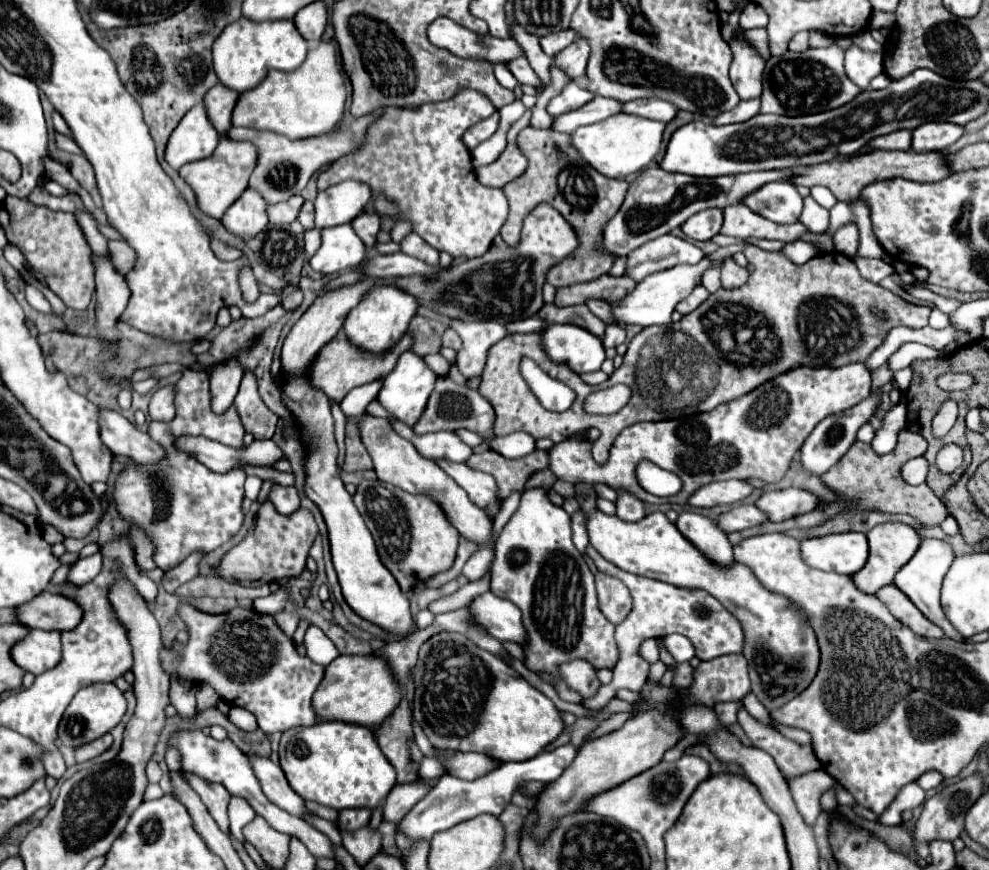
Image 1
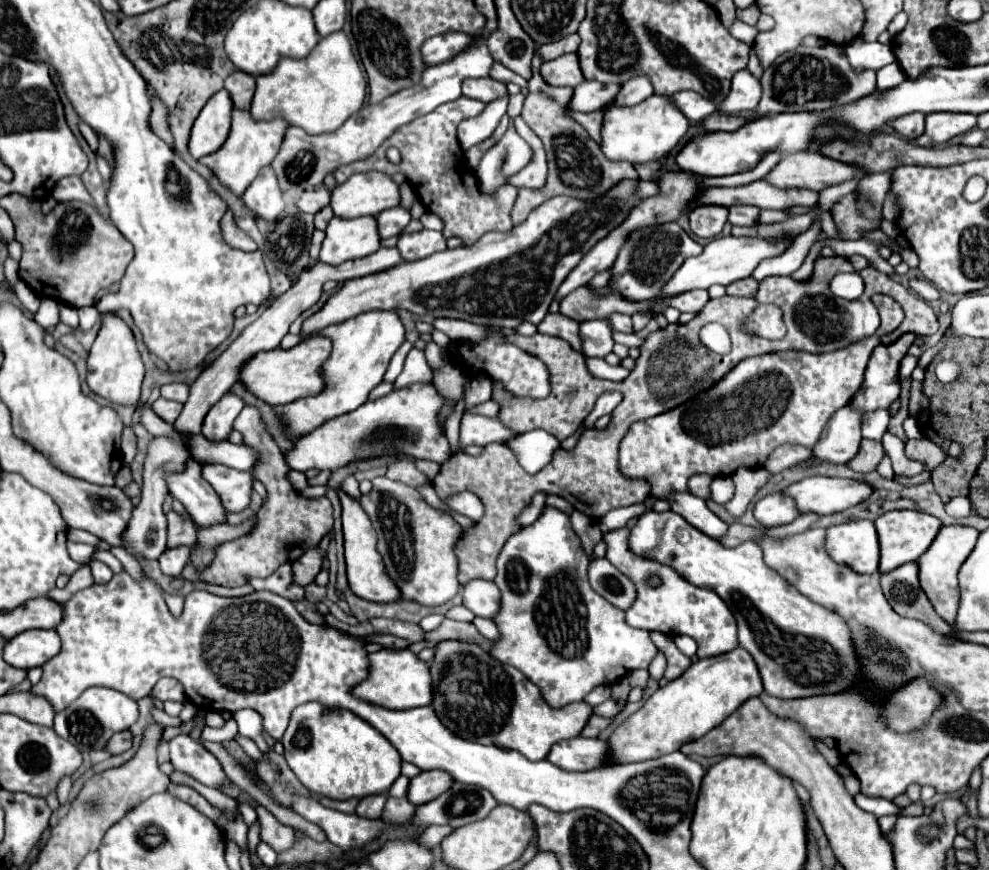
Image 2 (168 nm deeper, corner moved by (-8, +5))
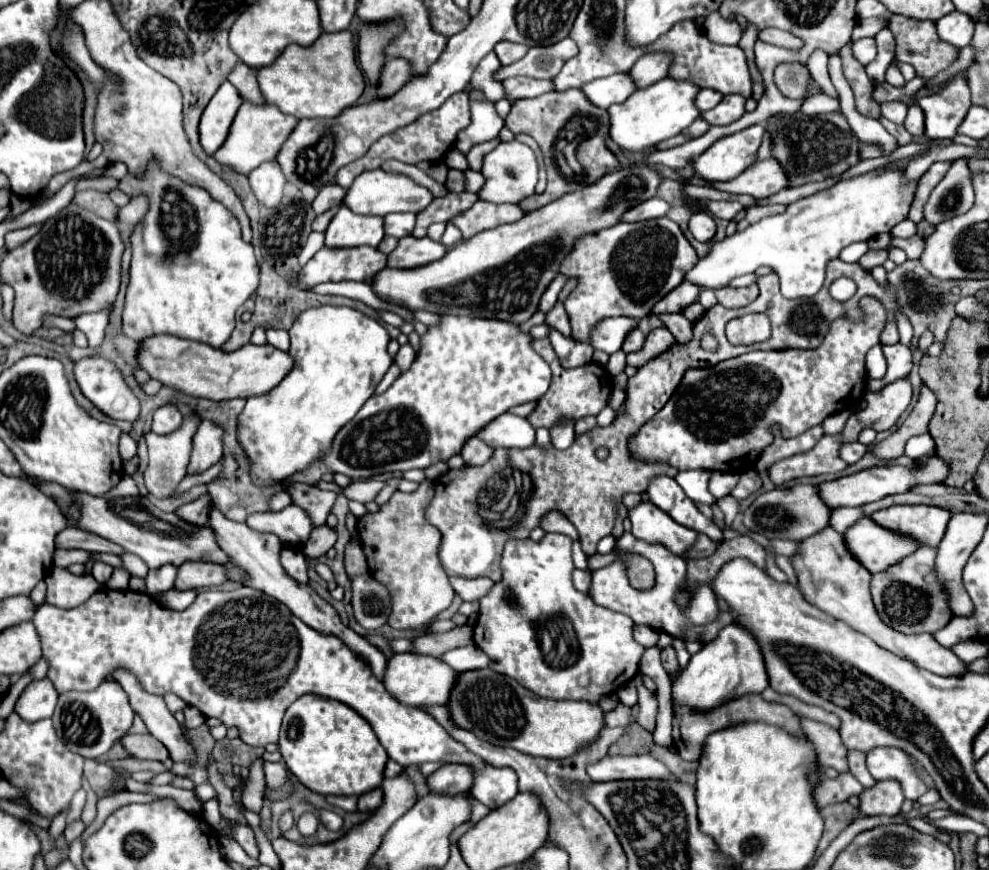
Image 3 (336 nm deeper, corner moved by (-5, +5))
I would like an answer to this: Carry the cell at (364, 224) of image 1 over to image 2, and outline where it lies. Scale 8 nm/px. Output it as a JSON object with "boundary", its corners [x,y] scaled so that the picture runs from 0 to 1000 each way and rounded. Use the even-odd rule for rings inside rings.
{"boundary":[[[405,237],[387,241],[387,244],[381,248],[383,271],[385,271],[385,274],[403,271],[405,264],[414,257],[414,253],[416,253],[416,246],[414,246],[410,239],[405,239]]]}

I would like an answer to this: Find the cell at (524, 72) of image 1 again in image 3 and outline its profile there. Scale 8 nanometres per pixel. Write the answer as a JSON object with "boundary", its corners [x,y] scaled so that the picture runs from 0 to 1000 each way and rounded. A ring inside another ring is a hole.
{"boundary":[[[504,48],[504,53],[499,53],[499,60],[510,76],[526,69],[532,62],[532,57],[534,57],[532,53],[524,53],[524,51],[516,51],[516,48]]]}

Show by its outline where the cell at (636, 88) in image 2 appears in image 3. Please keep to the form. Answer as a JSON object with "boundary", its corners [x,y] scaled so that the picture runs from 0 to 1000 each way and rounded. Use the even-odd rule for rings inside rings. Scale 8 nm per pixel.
{"boundary":[[[673,60],[651,62],[639,76],[637,87],[641,90],[641,94],[643,94],[645,101],[657,99],[657,97],[661,97],[661,94],[665,94],[665,92],[669,92],[669,90],[675,87],[677,74],[679,74],[679,62],[673,62]]]}

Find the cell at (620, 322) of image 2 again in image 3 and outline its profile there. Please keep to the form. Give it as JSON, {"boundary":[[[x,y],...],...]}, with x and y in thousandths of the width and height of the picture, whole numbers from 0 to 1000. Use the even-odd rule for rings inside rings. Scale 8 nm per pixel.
{"boundary":[[[639,379],[639,382],[635,384],[635,389],[633,389],[629,402],[631,402],[633,407],[637,407],[637,405],[645,405],[645,402],[651,398],[651,391],[653,391],[653,386],[651,386],[647,379]]]}

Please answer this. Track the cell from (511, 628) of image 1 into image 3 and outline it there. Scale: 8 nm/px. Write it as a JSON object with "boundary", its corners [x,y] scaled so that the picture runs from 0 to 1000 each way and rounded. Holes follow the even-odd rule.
{"boundary":[[[455,662],[455,671],[459,680],[471,692],[485,690],[487,683],[491,683],[499,674],[495,664],[465,664],[465,662]]]}

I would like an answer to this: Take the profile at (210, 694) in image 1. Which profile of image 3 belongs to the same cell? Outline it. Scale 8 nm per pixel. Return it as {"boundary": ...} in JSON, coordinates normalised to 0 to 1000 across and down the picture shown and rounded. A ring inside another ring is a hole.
{"boundary":[[[127,844],[121,853],[138,871],[150,871],[150,874],[166,876],[172,869],[168,857],[152,844]]]}

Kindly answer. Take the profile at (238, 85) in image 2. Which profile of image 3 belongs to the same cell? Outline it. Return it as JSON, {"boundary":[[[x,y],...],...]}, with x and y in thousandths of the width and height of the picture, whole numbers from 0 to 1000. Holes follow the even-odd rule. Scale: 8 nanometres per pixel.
{"boundary":[[[241,71],[239,78],[233,83],[231,92],[241,101],[243,110],[251,117],[257,117],[257,120],[265,120],[267,117],[267,110],[261,101],[261,94],[259,94],[259,80],[249,76],[247,71]]]}

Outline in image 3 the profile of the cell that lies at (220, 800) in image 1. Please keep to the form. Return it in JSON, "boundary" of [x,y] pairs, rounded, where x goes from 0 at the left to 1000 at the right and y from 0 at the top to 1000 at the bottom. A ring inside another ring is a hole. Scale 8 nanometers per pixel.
{"boundary":[[[119,768],[113,772],[113,779],[125,791],[125,795],[129,798],[131,802],[131,811],[135,814],[135,818],[146,828],[150,841],[162,851],[170,864],[172,864],[172,871],[178,876],[178,874],[188,874],[188,876],[194,876],[198,869],[196,869],[196,862],[194,857],[188,853],[186,844],[184,844],[184,834],[178,830],[178,825],[174,823],[174,818],[168,814],[166,805],[162,800],[156,800],[156,798],[150,798],[140,779],[125,770],[125,768]]]}

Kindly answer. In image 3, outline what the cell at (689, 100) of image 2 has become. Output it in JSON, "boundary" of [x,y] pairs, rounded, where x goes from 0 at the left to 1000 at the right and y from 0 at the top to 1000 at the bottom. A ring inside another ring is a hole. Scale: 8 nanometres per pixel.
{"boundary":[[[712,101],[712,103],[708,103],[708,108],[706,108],[706,124],[708,124],[710,129],[712,129],[712,126],[718,126],[718,124],[722,124],[724,120],[728,120],[730,113],[732,113],[732,108],[728,108],[728,106],[724,106],[724,103],[718,103],[718,101]]]}

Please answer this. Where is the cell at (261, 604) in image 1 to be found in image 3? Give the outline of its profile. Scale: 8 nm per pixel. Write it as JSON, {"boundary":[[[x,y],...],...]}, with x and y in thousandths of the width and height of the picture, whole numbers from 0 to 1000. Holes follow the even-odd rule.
{"boundary":[[[332,602],[320,605],[315,609],[315,614],[313,614],[313,621],[305,628],[307,630],[307,637],[313,639],[313,641],[324,641],[326,637],[330,637],[338,628],[340,618],[342,618],[340,609],[334,607]]]}

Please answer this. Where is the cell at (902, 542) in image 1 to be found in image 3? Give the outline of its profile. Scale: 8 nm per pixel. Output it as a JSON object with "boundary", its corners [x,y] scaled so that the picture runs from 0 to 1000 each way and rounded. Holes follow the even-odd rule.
{"boundary":[[[900,582],[884,589],[880,595],[900,609],[924,614],[932,625],[948,628],[963,589],[950,582]]]}

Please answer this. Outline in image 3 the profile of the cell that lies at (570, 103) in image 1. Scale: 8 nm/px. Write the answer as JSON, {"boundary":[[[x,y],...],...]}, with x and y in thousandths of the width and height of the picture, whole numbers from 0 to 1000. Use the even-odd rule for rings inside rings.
{"boundary":[[[631,83],[631,85],[621,85],[615,90],[605,90],[593,97],[588,103],[595,108],[601,122],[615,124],[619,120],[629,120],[643,103],[643,97],[637,90],[637,85]]]}

